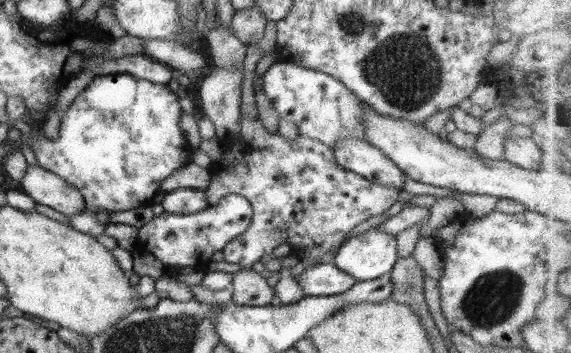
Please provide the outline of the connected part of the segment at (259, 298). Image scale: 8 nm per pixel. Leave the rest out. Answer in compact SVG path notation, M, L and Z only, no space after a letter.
M250 268L236 271L232 281L232 302L234 304L264 307L272 305L275 291L262 275L258 275Z

